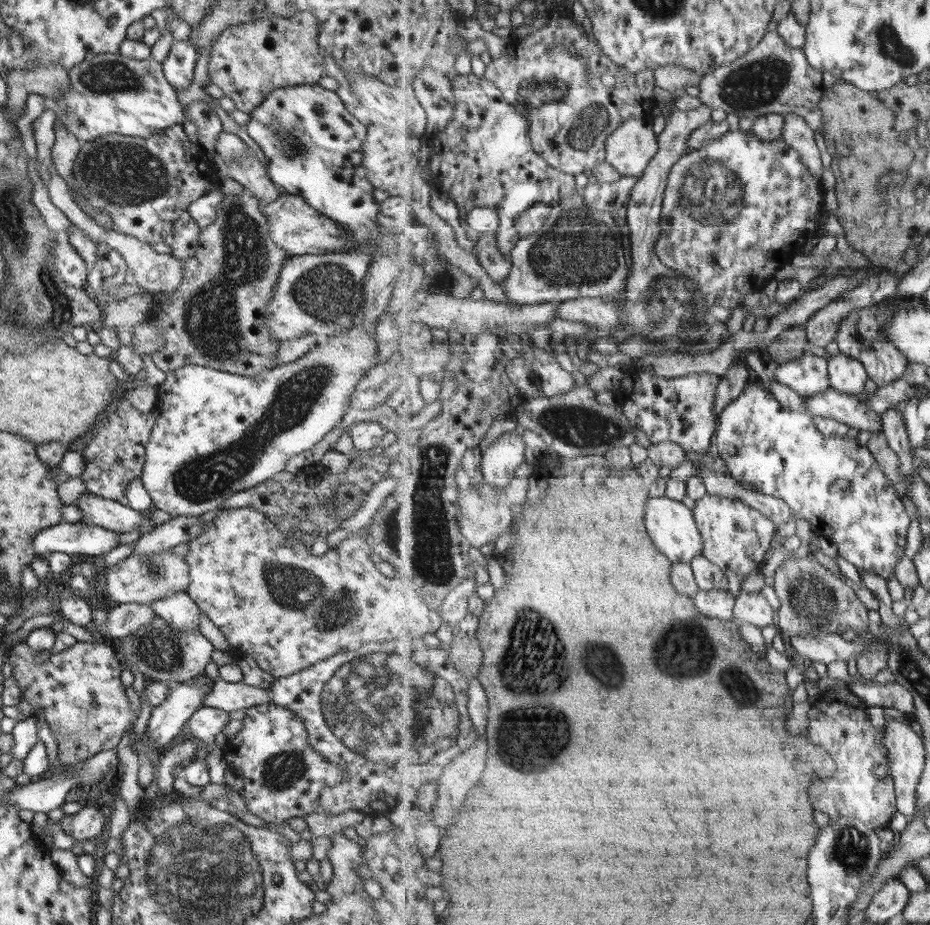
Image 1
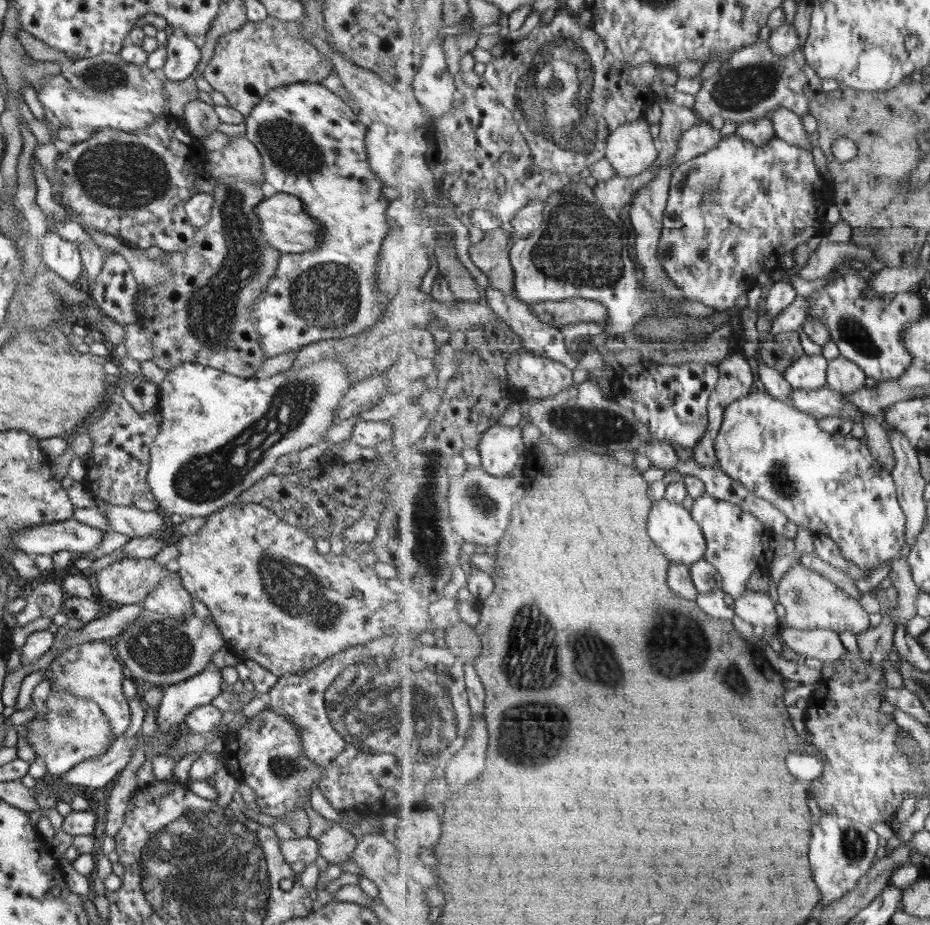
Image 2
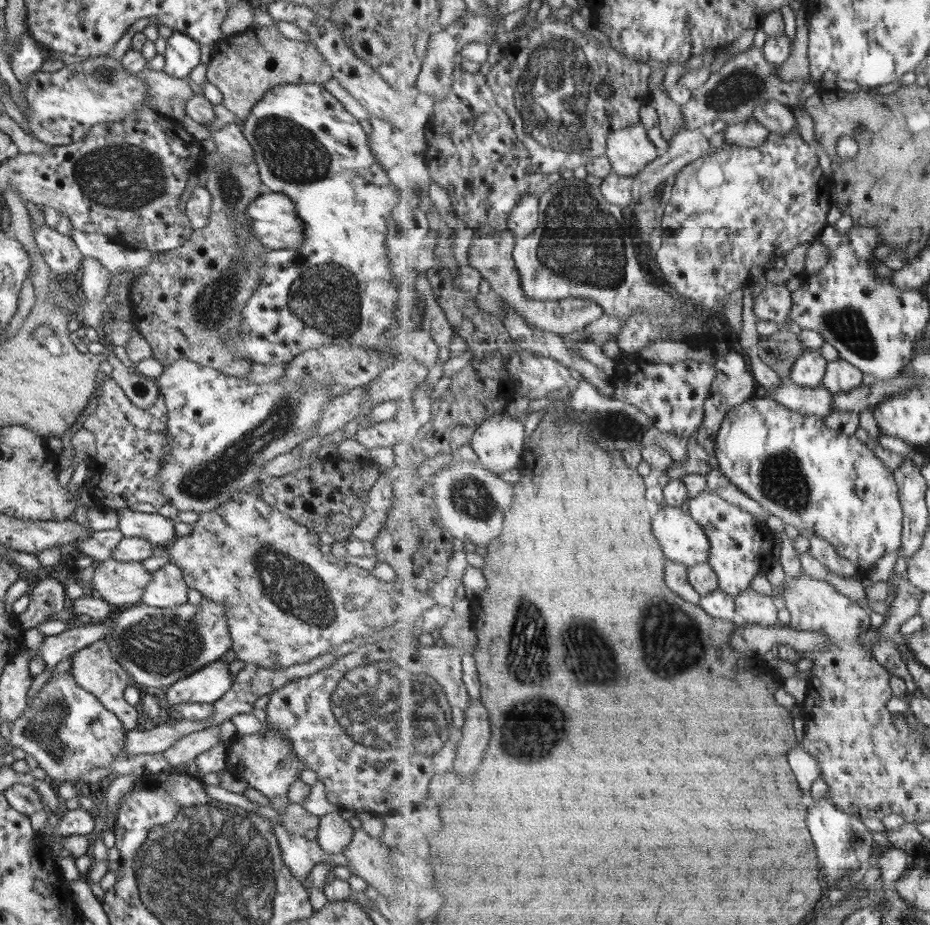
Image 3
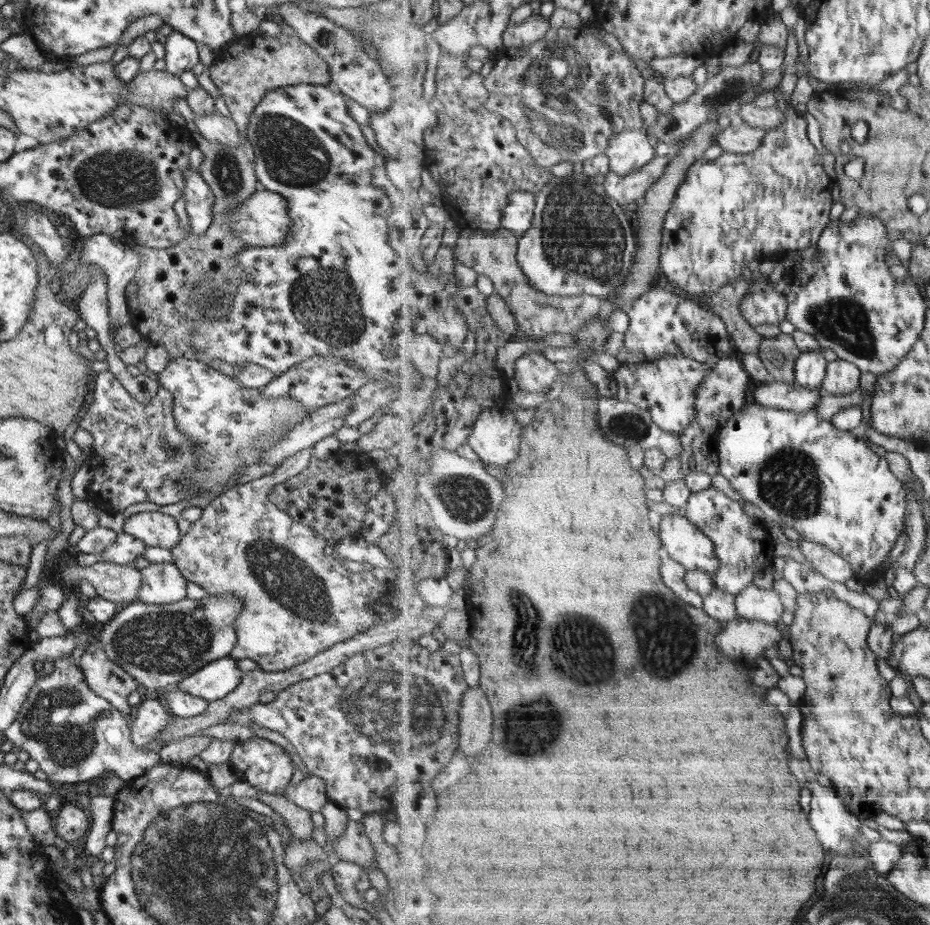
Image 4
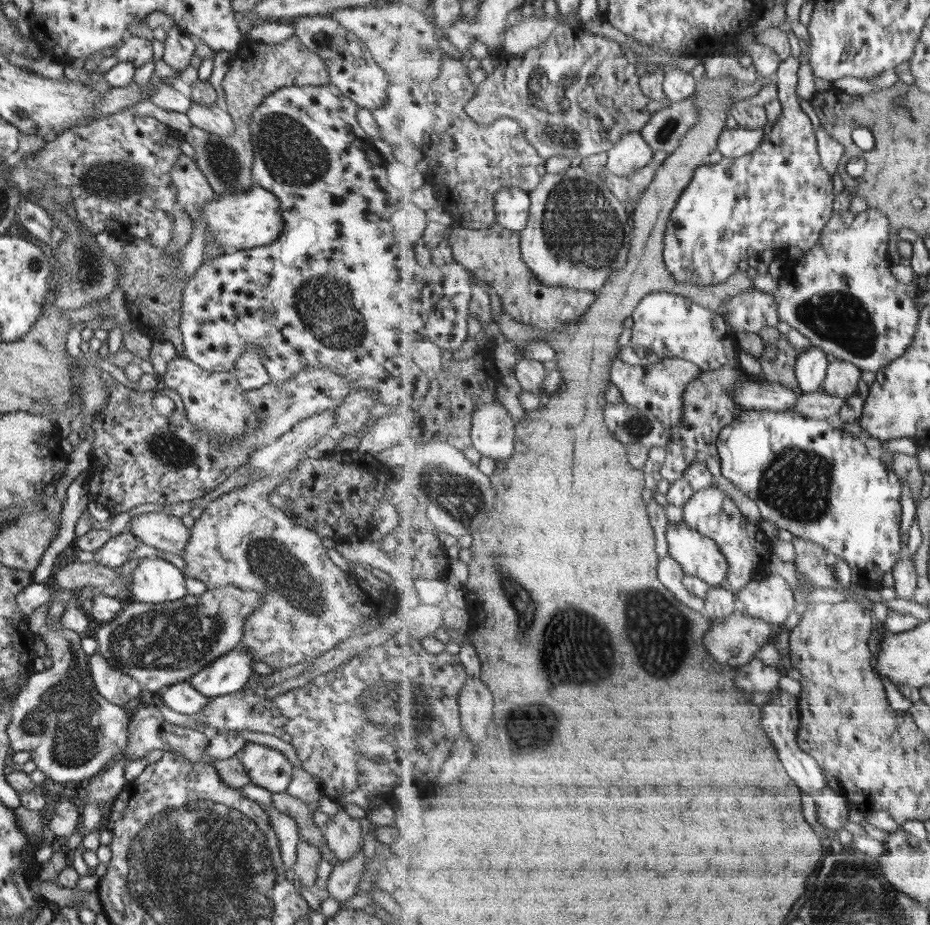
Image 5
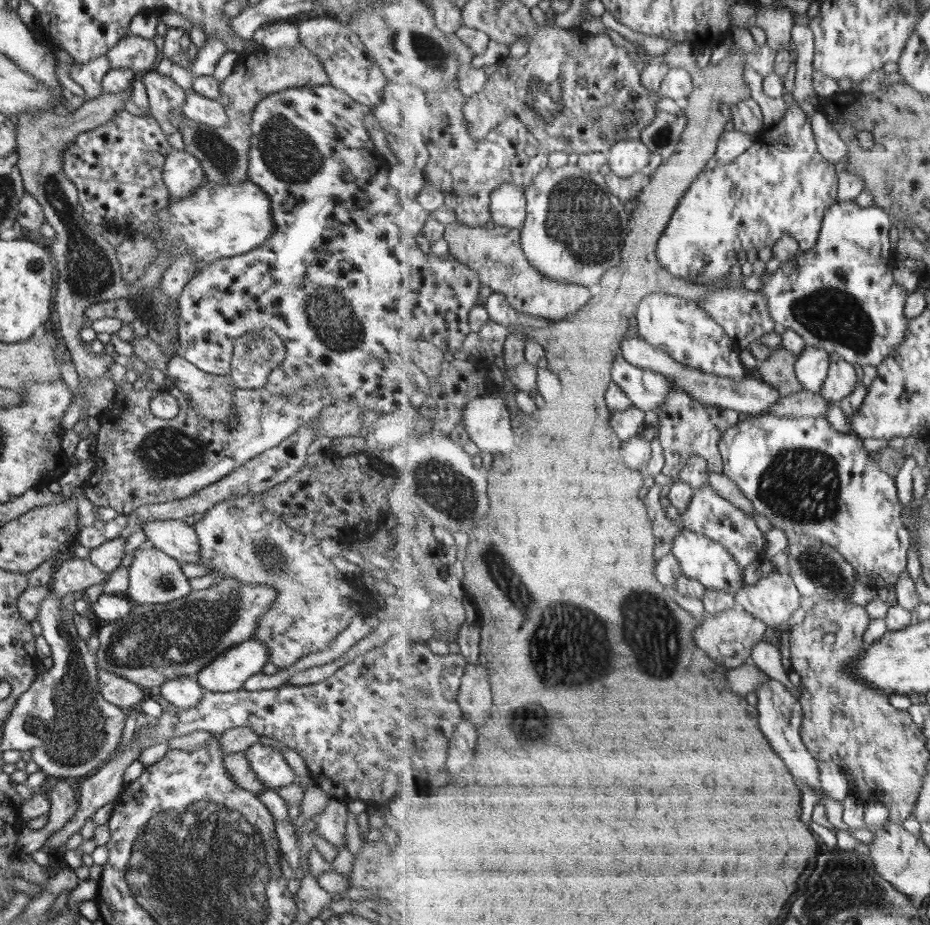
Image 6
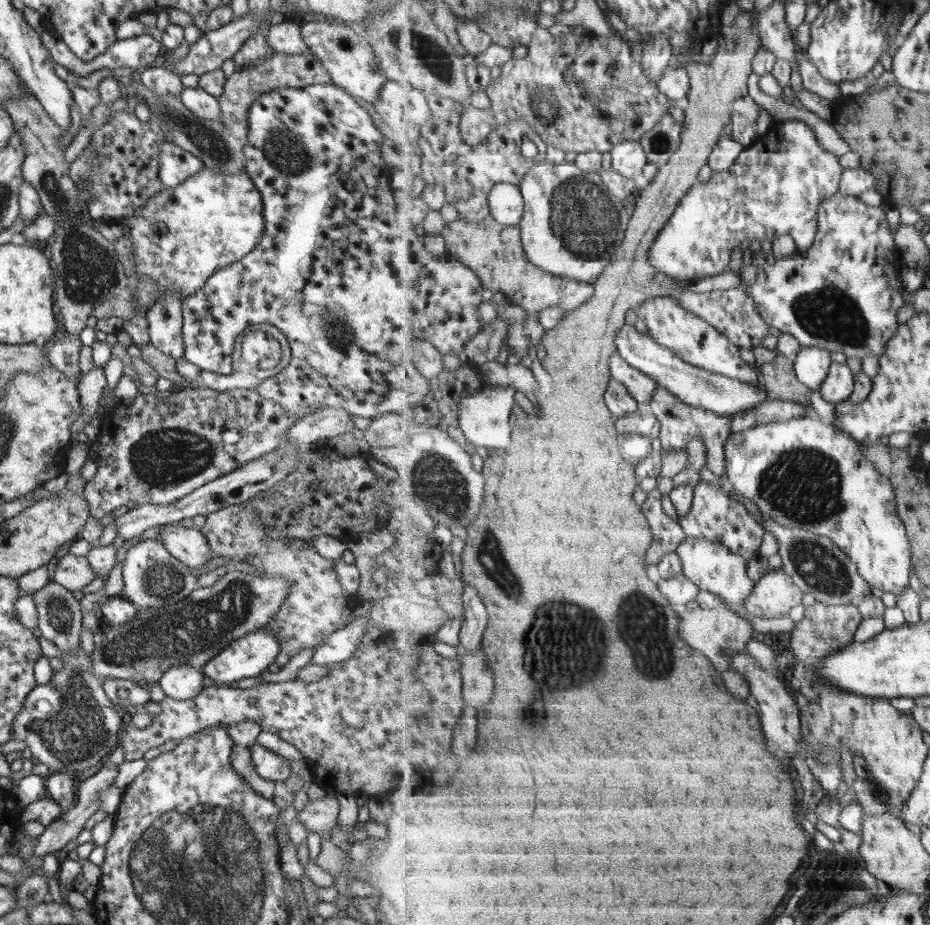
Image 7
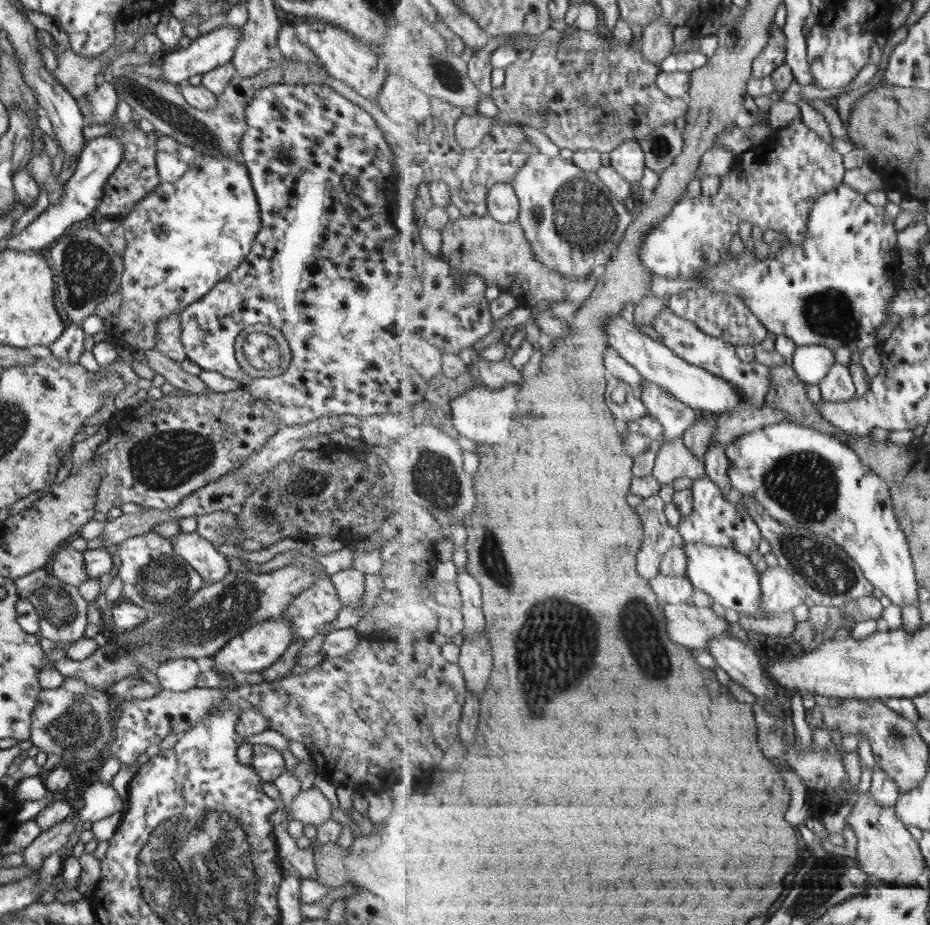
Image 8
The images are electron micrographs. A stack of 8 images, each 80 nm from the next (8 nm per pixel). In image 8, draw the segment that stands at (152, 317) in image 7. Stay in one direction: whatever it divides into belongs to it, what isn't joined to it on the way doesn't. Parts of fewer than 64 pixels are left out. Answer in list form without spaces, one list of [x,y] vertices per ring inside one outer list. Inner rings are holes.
[[[171,313],[156,322],[155,349],[172,361],[180,363],[185,354],[180,342],[180,318],[177,313]]]

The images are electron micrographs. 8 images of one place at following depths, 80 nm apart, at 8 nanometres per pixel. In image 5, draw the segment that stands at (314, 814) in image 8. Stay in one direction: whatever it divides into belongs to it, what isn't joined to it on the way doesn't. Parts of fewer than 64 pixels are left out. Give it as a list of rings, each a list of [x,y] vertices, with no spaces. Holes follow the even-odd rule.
[[[339,804],[334,816],[328,818],[325,826],[323,836],[337,861],[346,861],[360,852],[363,838],[359,819],[349,817],[342,804]]]

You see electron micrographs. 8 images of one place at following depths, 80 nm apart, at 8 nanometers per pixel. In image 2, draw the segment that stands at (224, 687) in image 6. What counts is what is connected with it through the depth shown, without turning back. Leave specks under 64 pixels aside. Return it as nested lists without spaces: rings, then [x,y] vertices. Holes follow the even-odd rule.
[[[212,665],[182,682],[164,686],[160,703],[154,710],[155,732],[178,733],[190,709],[210,704],[210,700],[221,692],[223,686],[220,671]]]

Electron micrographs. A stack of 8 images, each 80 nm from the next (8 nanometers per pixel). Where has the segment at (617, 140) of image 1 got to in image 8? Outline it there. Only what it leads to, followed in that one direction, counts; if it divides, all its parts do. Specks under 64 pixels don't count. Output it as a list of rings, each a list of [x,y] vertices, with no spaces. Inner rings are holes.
[[[628,141],[610,152],[611,165],[628,181],[637,182],[643,178],[646,154],[639,141]]]

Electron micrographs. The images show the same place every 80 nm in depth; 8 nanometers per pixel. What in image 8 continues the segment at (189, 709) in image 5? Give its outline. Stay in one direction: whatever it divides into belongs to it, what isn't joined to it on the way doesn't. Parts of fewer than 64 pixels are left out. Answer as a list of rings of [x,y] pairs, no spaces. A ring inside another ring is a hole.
[[[172,658],[160,662],[155,674],[161,690],[186,692],[195,687],[199,676],[199,667],[193,658]]]

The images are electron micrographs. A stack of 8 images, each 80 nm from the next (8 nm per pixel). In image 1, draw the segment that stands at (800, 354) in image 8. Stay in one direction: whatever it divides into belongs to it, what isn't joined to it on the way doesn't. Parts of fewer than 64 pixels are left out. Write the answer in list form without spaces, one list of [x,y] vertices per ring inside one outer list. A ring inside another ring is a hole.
[[[804,354],[795,361],[772,368],[777,382],[790,386],[801,396],[816,396],[832,386],[828,371],[828,356]]]

